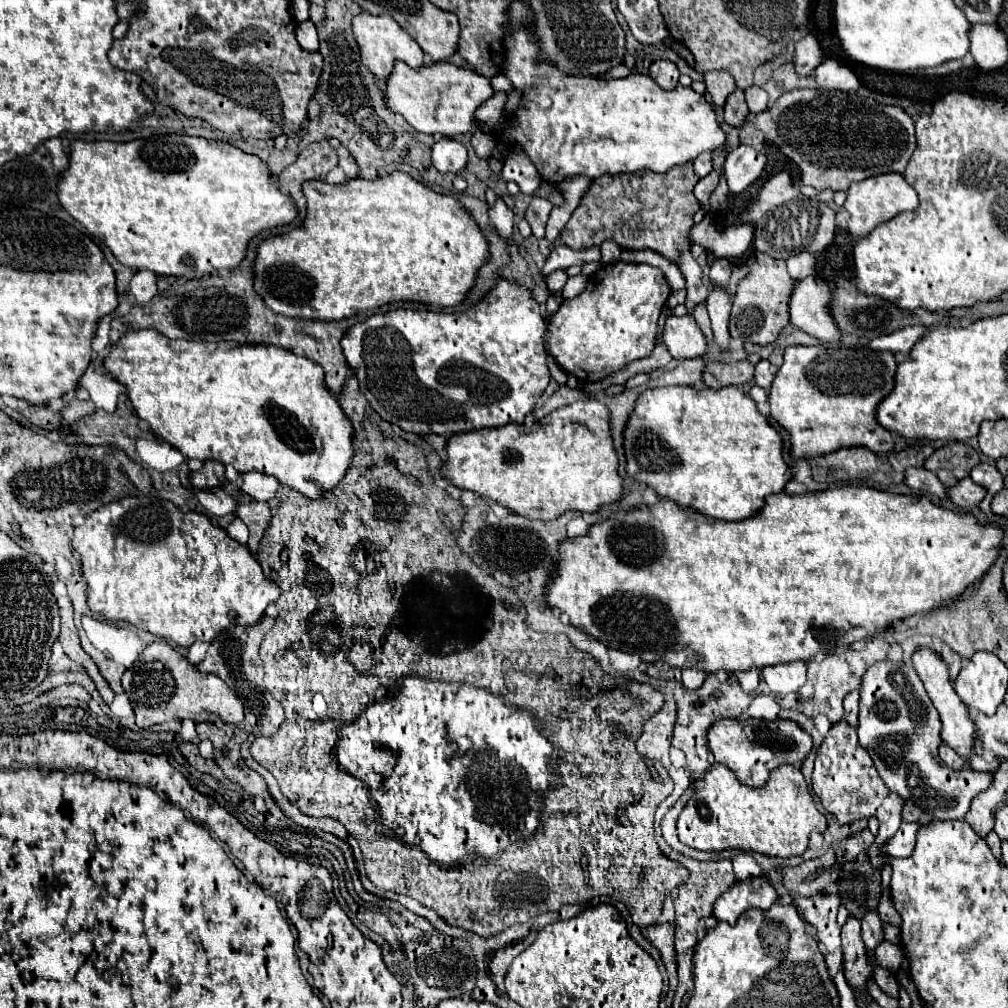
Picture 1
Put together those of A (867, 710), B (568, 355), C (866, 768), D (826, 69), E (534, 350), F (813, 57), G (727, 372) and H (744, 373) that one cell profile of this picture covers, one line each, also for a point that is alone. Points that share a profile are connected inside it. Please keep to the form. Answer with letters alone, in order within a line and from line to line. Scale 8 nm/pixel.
A
B
C
D
E
F
G H

